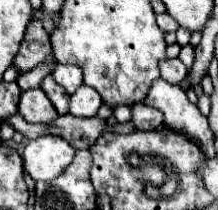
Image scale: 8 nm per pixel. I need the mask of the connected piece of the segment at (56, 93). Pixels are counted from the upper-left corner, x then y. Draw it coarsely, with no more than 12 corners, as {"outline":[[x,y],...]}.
{"outline":[[50,75],[42,91],[58,115],[68,113],[70,95]]}

